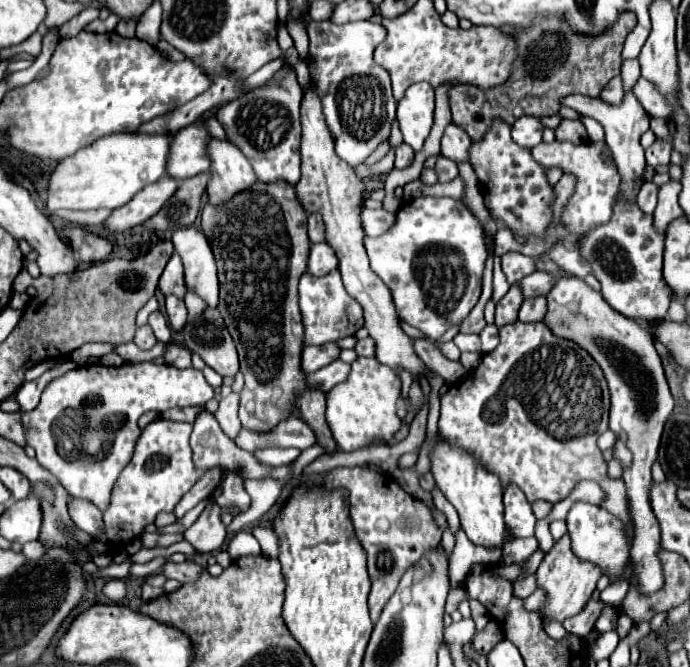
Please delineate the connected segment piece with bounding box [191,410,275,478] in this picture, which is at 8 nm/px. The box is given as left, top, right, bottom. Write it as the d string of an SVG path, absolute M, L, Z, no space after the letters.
M209 410L201 412L191 432L193 460L199 468L225 466L229 470L243 470L245 478L267 478L275 468L259 462L253 454L235 446L235 442L217 426L217 420Z

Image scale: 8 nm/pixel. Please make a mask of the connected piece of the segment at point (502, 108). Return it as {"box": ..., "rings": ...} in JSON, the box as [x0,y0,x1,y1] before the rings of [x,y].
{"box":[449,12,637,140],"rings":[[[625,12],[619,16],[619,22],[601,36],[581,38],[557,18],[537,20],[529,30],[515,36],[519,58],[513,64],[509,82],[489,92],[481,92],[473,86],[453,86],[449,90],[449,108],[453,114],[451,122],[461,126],[471,140],[481,140],[493,120],[513,124],[519,116],[553,116],[561,108],[559,98],[563,96],[599,96],[607,82],[619,74],[623,42],[636,23],[637,18],[632,12]]]}

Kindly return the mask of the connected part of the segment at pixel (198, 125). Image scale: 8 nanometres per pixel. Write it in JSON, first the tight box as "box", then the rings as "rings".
{"box":[167,120,209,180],"rings":[[[197,120],[189,124],[185,130],[179,130],[171,138],[171,154],[167,162],[167,174],[177,180],[193,178],[209,168],[207,144],[209,144],[209,130],[205,120]]]}

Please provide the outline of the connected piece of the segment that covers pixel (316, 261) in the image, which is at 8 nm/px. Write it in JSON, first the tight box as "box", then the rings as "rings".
{"box":[307,244,337,276],"rings":[[[313,244],[311,252],[309,252],[309,264],[307,264],[307,272],[313,276],[325,276],[327,272],[331,272],[333,268],[337,268],[337,260],[335,260],[335,252],[329,244]]]}

